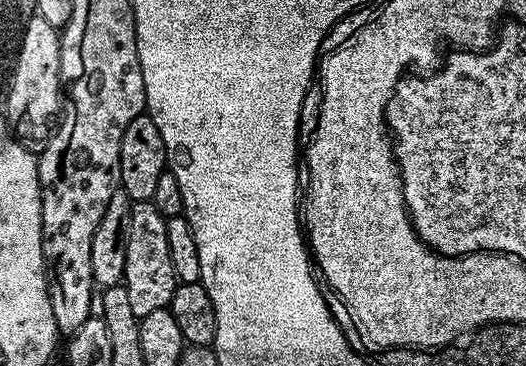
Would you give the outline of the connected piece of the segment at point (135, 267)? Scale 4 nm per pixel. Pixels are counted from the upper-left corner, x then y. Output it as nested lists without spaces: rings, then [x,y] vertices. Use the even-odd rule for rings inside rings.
[[[138,201],[130,208],[122,283],[128,289],[132,313],[136,313],[139,320],[155,309],[169,308],[172,293],[179,285],[172,269],[172,253],[168,253],[166,220],[167,216],[161,215],[152,201]]]

